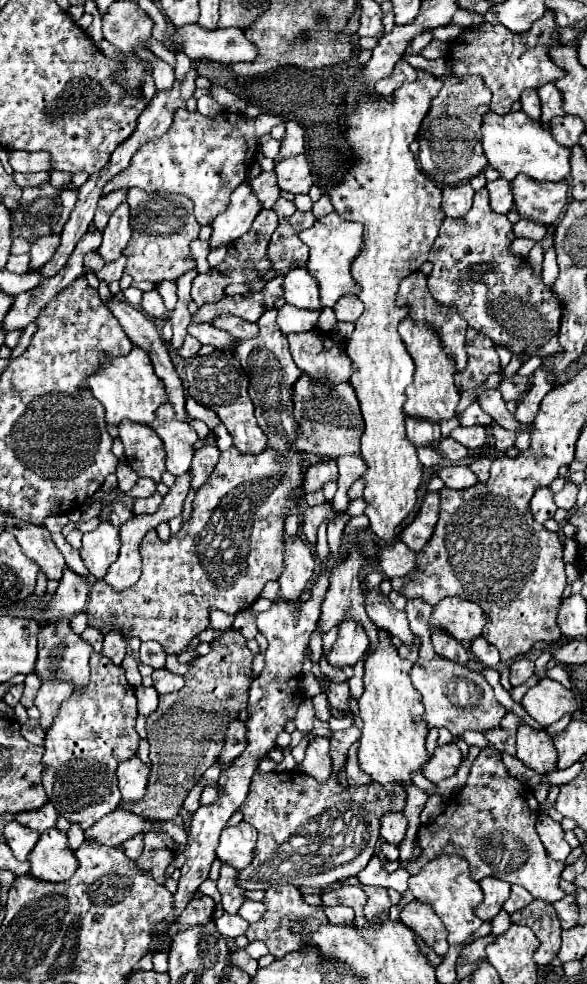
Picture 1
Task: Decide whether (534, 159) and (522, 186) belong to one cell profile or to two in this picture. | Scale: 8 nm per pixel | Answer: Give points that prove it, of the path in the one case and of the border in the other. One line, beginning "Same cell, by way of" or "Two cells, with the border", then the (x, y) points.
Two cells, with the border (510, 181), (513, 181), (521, 174), (536, 181), (563, 181), (569, 178)

